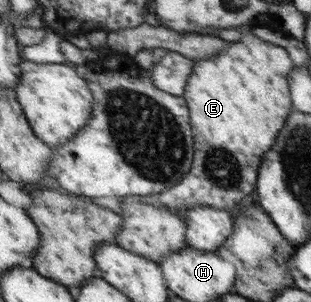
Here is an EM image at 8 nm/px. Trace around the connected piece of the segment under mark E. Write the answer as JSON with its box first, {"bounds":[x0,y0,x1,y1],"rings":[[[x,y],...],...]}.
{"bounds":[156,30,292,211],"rings":[[[242,30],[237,41],[227,43],[224,53],[210,56],[210,59],[195,60],[183,97],[191,110],[191,126],[196,127],[196,163],[184,181],[159,194],[156,203],[170,210],[208,206],[228,211],[236,207],[240,199],[254,189],[260,155],[270,149],[276,133],[282,129],[284,119],[290,113],[288,77],[292,69],[292,62],[284,48],[259,39],[250,30]]]}

